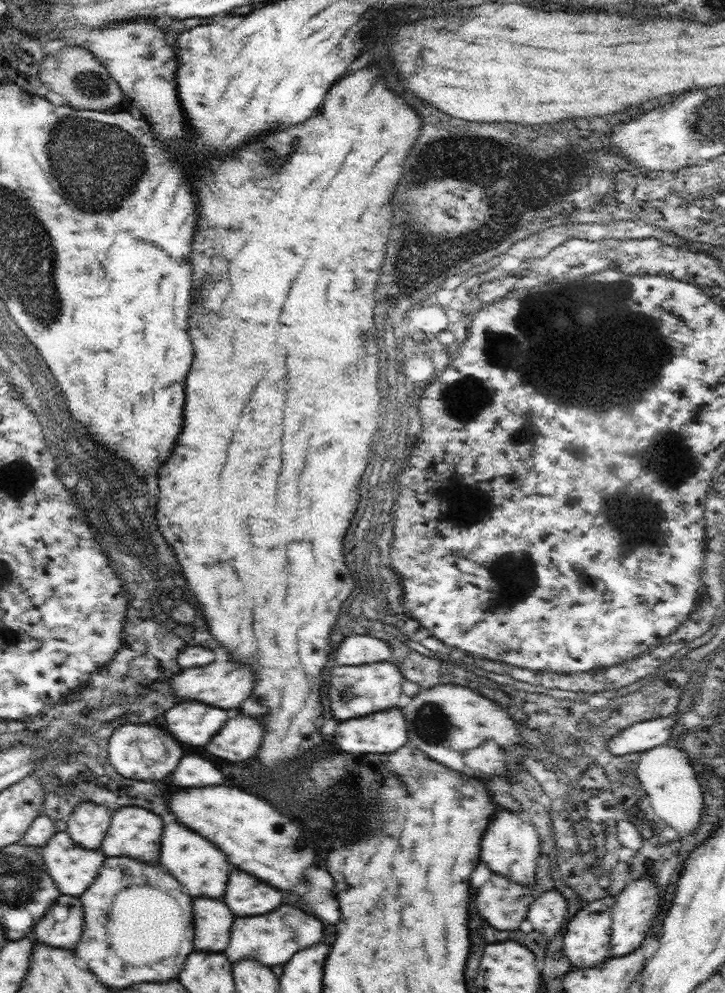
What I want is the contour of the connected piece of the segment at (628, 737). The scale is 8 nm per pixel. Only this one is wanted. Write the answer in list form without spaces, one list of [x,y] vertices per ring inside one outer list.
[[[674,718],[638,722],[628,726],[616,738],[612,738],[610,750],[616,756],[622,756],[630,752],[642,752],[642,750],[666,745],[668,740],[672,740],[676,724],[677,720]]]

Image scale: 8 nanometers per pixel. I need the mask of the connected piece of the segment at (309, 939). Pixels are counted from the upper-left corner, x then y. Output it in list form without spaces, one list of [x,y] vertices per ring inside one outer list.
[[[284,904],[270,914],[236,918],[234,926],[231,926],[229,945],[222,952],[231,963],[252,958],[268,967],[276,964],[285,965],[298,950],[318,944],[322,936],[324,936],[324,924],[318,918]]]

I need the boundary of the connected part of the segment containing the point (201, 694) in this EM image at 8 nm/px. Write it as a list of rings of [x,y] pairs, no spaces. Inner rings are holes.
[[[230,658],[224,660],[224,664],[212,662],[212,664],[202,666],[202,668],[183,669],[173,676],[171,682],[171,689],[174,690],[176,698],[196,700],[196,702],[204,702],[204,704],[218,706],[224,710],[238,708],[248,698],[248,694],[252,692],[252,686],[254,686],[252,670],[248,666],[242,666],[240,662],[230,660]]]

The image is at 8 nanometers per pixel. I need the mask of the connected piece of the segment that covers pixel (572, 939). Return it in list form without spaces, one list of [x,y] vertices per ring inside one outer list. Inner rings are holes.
[[[603,899],[584,903],[584,907],[564,925],[562,948],[574,968],[594,968],[611,956],[611,905]]]

